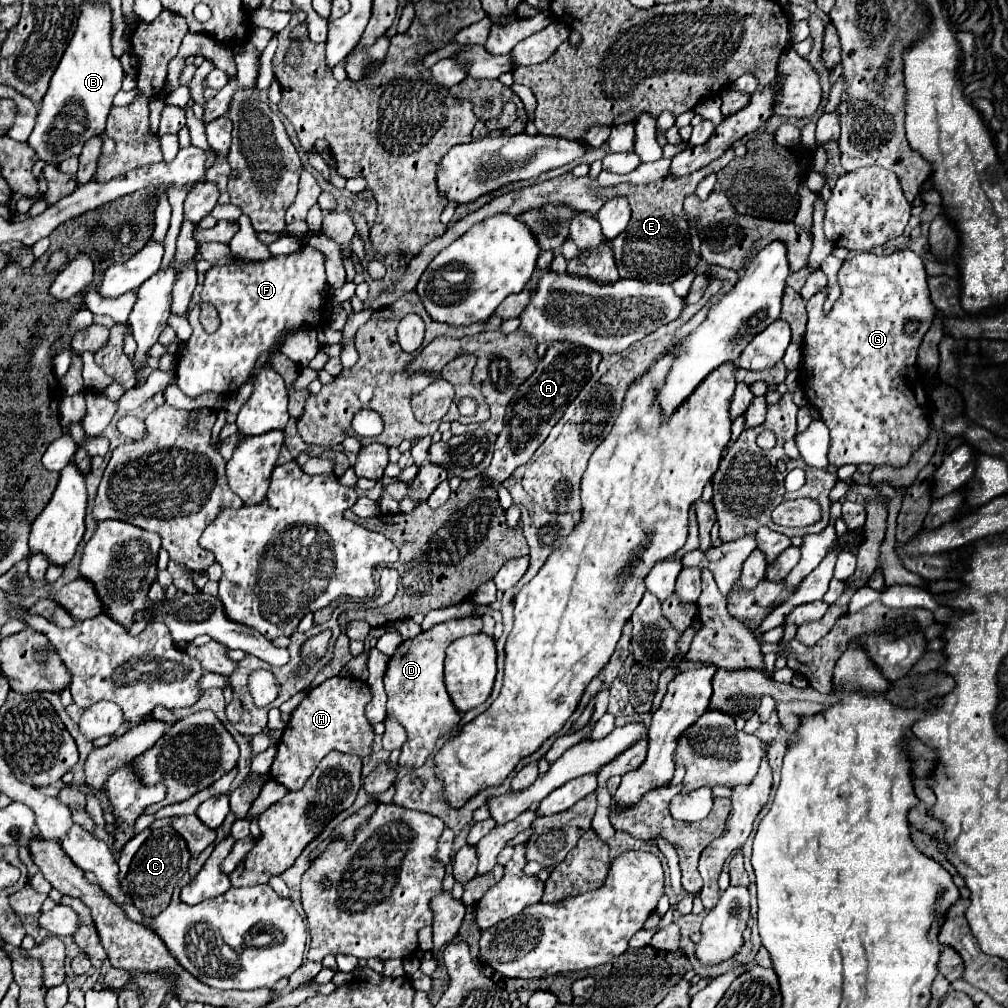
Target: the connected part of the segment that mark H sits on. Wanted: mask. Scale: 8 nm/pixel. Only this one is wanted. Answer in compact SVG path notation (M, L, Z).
M335 676L311 688L303 702L293 710L287 728L277 744L277 756L271 764L271 778L283 784L287 790L301 790L309 780L317 764L331 750L339 750L345 754L355 754L365 758L371 754L373 744L373 728L365 718L365 706L371 700L371 692L367 682L351 678L351 676Z

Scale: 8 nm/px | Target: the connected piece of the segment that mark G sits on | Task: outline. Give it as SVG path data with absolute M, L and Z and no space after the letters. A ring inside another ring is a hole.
M895 250L885 256L873 252L859 252L845 260L837 282L841 296L829 314L823 314L823 302L827 288L807 300L807 332L801 350L799 380L805 390L807 402L819 410L821 420L831 432L829 464L871 464L871 466L905 466L913 452L929 438L929 398L925 382L921 380L921 368L917 362L917 350L923 334L931 328L935 316L935 304L931 302L927 288L927 270L923 258L913 250ZM905 320L919 320L919 332L915 336L903 334Z

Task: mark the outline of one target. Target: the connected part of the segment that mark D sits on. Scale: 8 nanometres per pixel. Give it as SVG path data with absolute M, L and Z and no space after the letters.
M461 618L449 620L433 626L419 636L405 640L397 646L395 654L389 658L389 666L385 672L385 692L387 692L387 718L395 718L407 730L407 742L401 748L399 766L417 768L423 766L427 756L433 752L439 736L455 730L461 722L461 712L453 706L445 682L443 682L443 658L445 648L467 634L481 632L481 618Z

